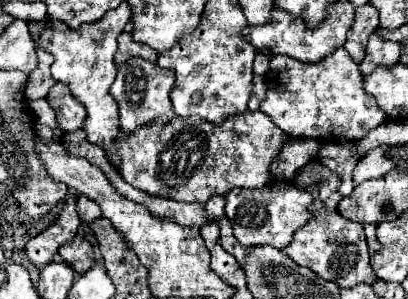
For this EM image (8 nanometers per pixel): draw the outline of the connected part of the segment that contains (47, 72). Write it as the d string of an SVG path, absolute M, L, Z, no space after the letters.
M38 48L38 68L28 76L28 84L26 84L26 100L40 100L46 98L50 88L54 86L54 78L52 78L50 67L54 62L53 56L48 52L42 52Z

